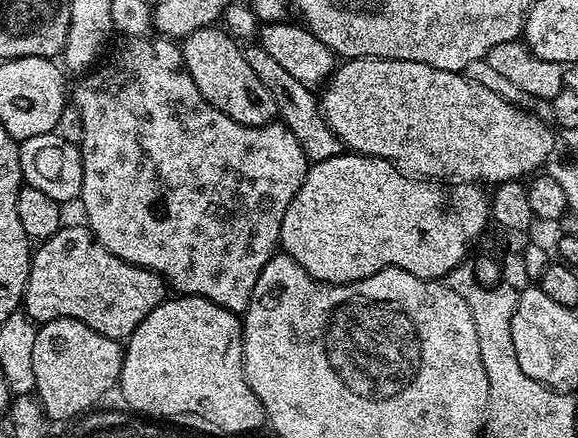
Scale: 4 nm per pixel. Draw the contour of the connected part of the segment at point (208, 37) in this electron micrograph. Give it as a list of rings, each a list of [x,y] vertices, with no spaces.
[[[216,25],[204,26],[184,38],[180,48],[187,72],[191,80],[195,80],[195,88],[199,88],[201,95],[212,106],[219,108],[219,112],[248,126],[266,126],[277,118],[275,99],[271,97],[271,92],[267,92],[259,76],[251,72],[251,64],[247,64],[245,51],[232,34]]]

